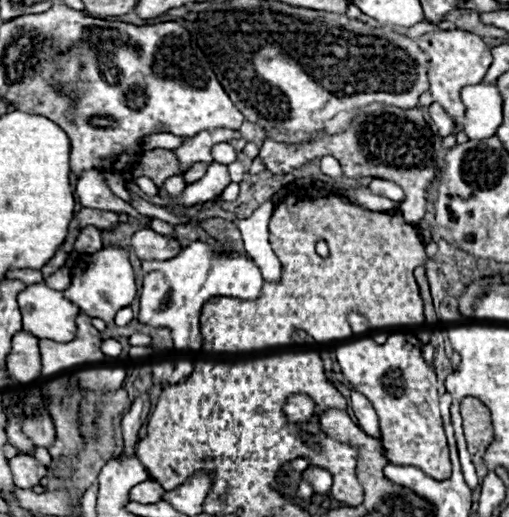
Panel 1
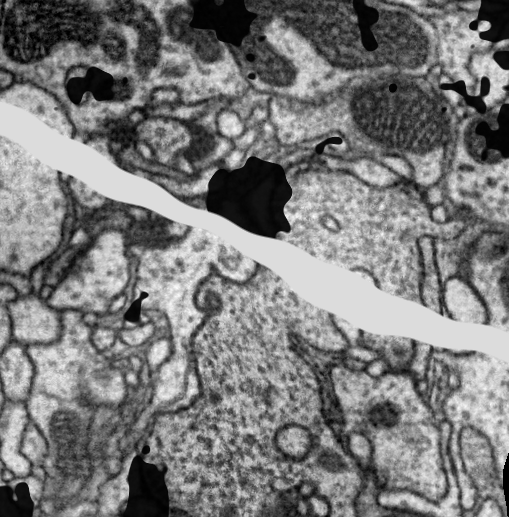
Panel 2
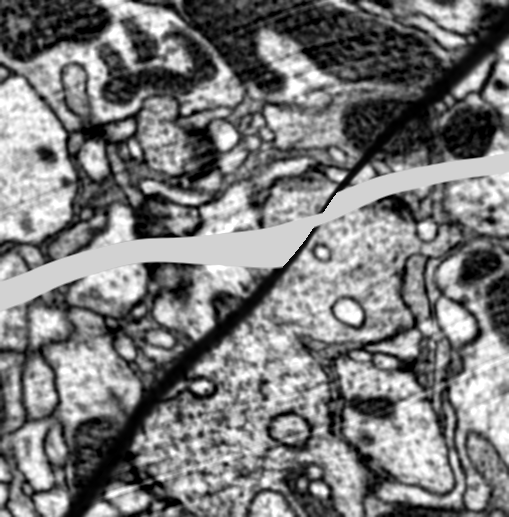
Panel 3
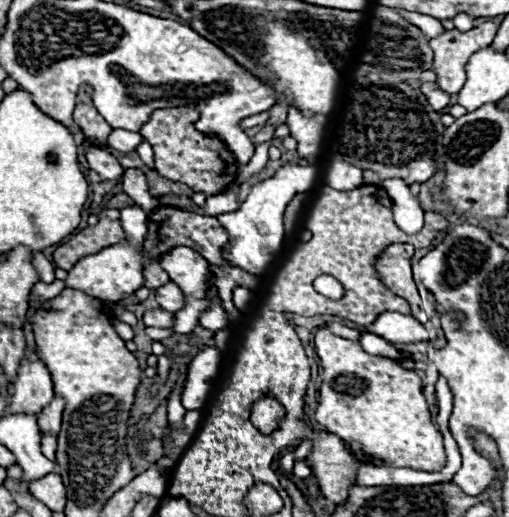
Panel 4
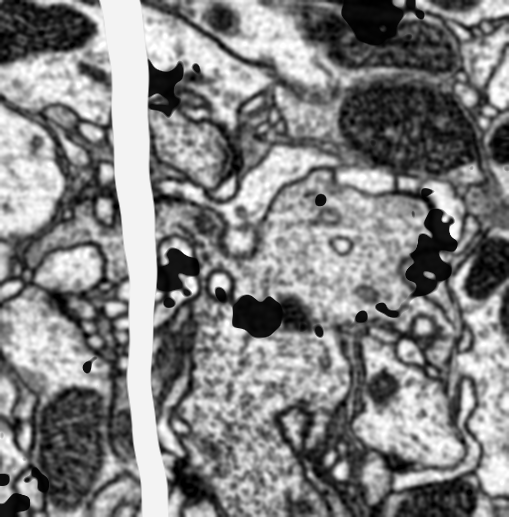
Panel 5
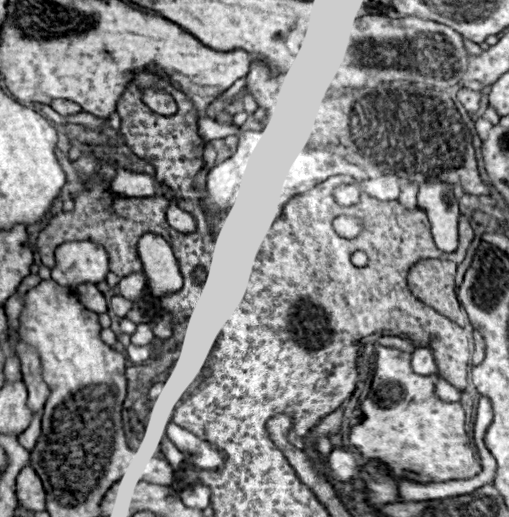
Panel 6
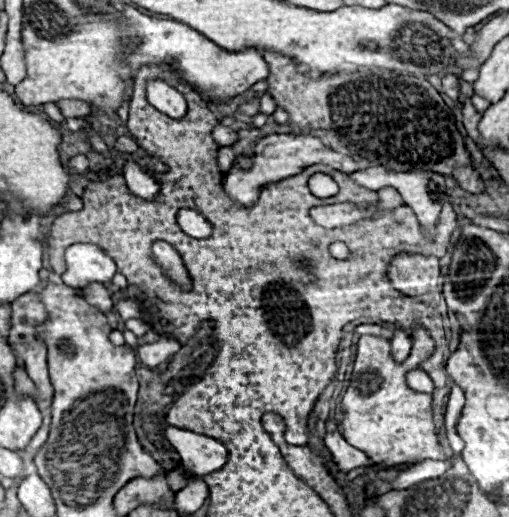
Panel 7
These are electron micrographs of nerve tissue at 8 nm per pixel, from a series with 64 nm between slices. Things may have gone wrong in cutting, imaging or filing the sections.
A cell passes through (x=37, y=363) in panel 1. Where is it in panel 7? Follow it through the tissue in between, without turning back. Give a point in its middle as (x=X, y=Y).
(x=20, y=419)

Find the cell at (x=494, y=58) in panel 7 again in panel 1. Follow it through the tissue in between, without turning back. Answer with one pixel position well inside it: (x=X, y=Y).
(x=484, y=106)

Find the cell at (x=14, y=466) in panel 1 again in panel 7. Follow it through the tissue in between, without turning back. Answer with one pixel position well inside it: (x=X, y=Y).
(x=35, y=497)

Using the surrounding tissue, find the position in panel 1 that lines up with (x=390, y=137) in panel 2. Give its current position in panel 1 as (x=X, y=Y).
(x=384, y=162)

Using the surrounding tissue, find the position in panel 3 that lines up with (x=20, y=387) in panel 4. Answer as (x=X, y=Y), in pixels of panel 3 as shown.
(x=25, y=404)

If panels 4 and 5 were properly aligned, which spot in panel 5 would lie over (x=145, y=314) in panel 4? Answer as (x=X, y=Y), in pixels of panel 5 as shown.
(x=108, y=309)

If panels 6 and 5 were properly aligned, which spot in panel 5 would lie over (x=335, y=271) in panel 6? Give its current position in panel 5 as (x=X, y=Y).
(x=317, y=258)

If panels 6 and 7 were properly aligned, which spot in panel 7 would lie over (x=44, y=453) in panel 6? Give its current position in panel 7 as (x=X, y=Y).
(x=51, y=456)

